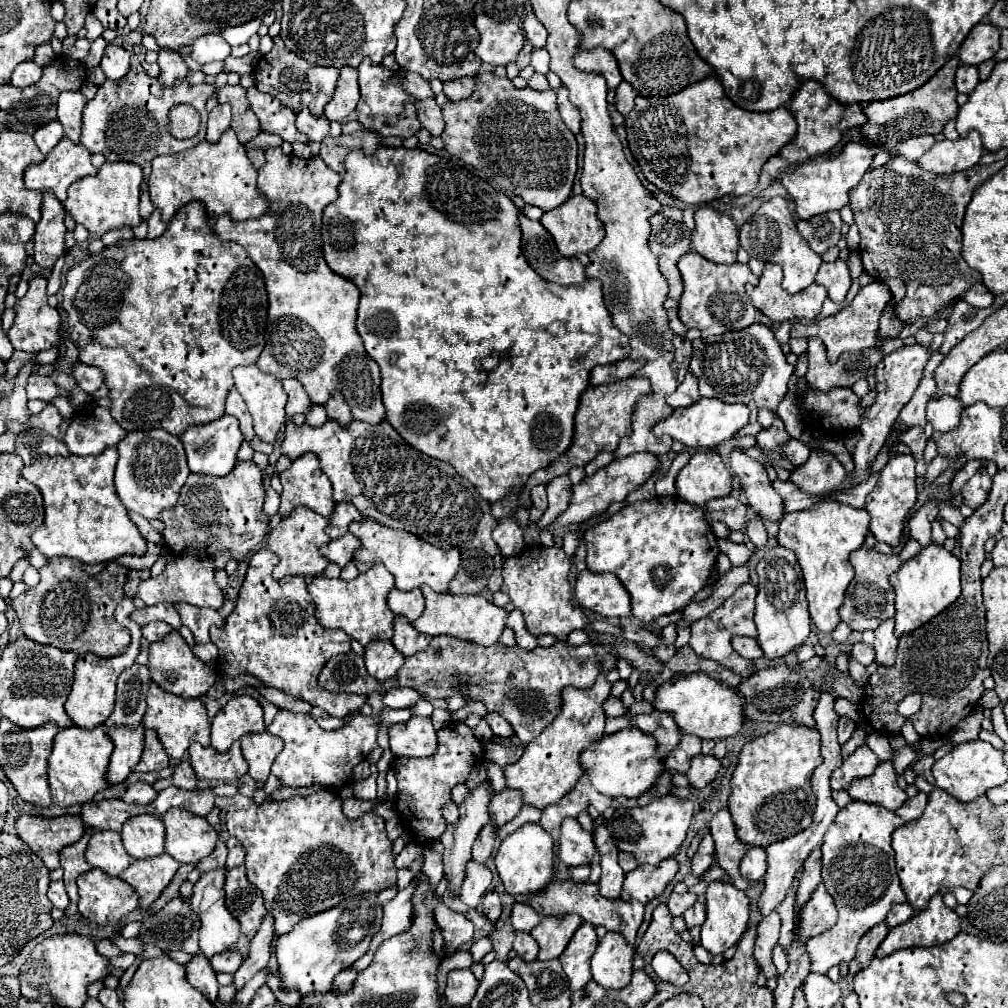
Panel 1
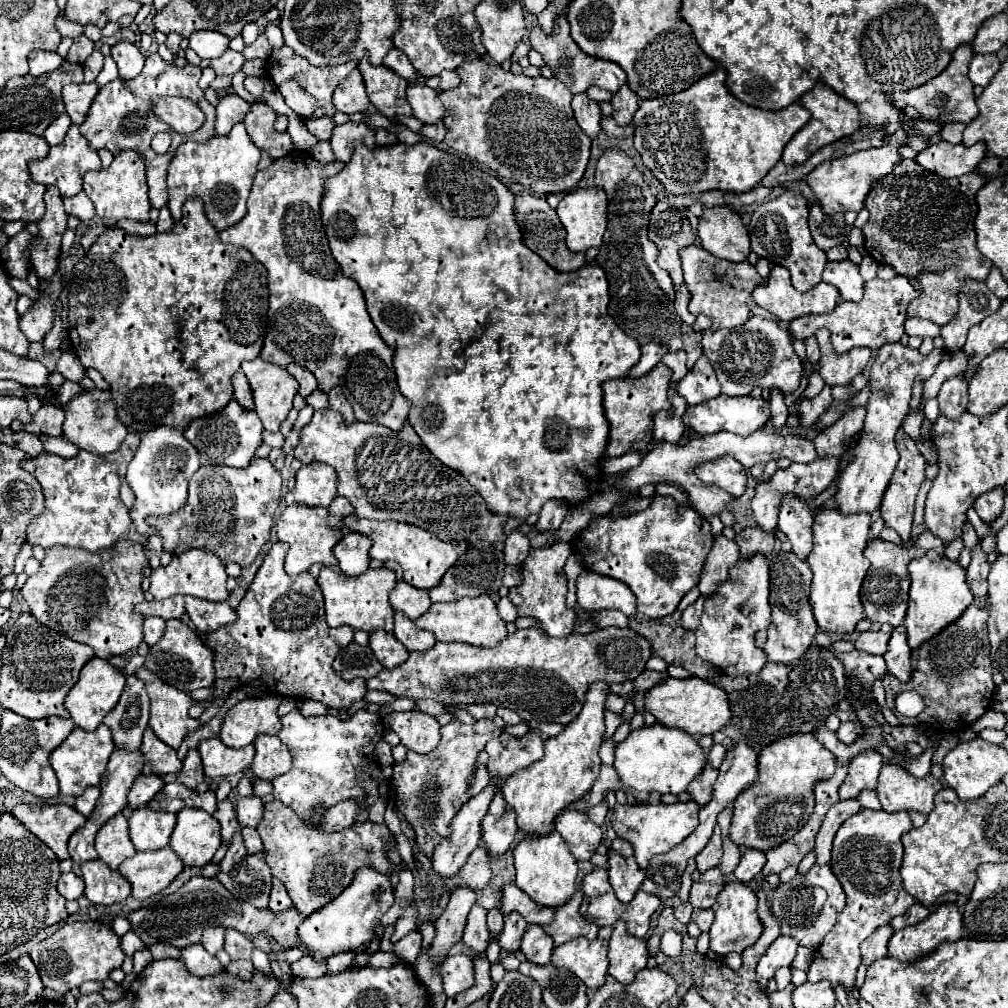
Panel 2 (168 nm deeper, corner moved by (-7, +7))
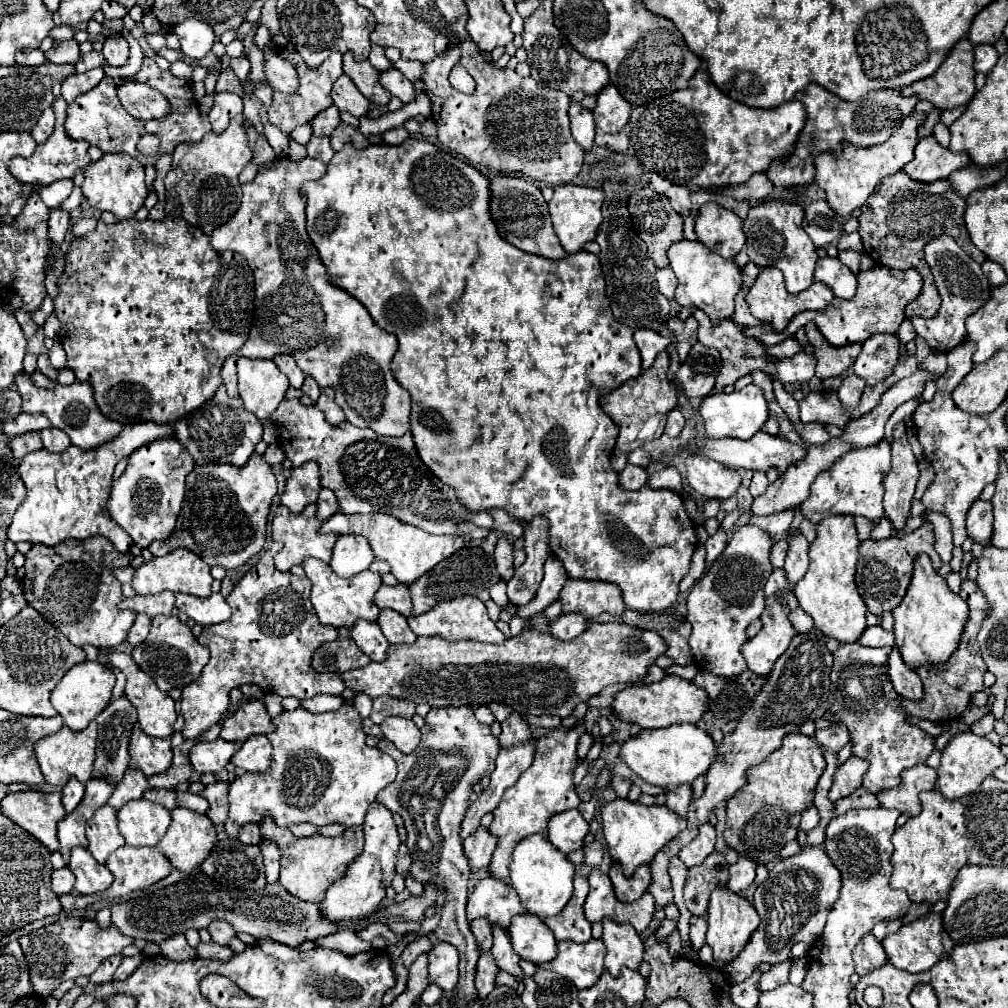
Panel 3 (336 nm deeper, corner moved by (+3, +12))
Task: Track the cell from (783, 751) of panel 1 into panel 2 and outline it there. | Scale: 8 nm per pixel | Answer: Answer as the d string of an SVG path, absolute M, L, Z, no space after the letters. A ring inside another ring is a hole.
M794 734L762 750L758 758L758 782L734 800L730 840L738 846L768 852L790 840L810 818L814 810L814 786L836 772L836 758L816 736Z

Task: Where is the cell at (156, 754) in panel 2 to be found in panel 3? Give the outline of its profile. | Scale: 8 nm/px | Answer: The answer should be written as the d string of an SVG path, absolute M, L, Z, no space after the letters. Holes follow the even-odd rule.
M138 725L130 737L130 767L144 771L148 777L162 773L172 763L170 739L156 739L146 735Z

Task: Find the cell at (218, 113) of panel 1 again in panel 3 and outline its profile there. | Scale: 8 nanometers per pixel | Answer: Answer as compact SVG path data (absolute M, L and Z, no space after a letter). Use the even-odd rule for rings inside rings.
M216 93L214 97L214 107L208 113L210 123L212 123L212 131L214 133L222 133L230 119L242 113L242 97L236 93Z

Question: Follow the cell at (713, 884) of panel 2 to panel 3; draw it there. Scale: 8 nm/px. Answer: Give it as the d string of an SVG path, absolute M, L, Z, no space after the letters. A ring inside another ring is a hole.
M712 853L702 865L688 871L684 885L684 903L692 915L704 915L708 897L714 887L724 887L728 881L728 863L720 853Z

